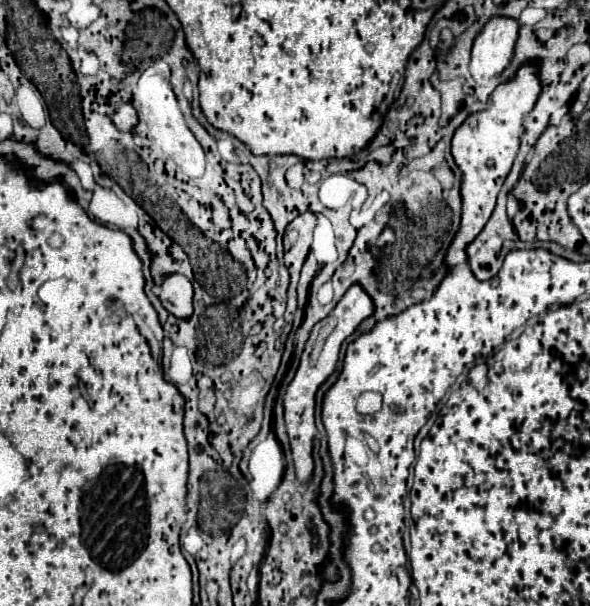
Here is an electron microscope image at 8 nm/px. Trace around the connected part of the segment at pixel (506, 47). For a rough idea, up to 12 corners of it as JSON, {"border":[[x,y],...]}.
{"border":[[491,17],[473,41],[477,83],[499,75],[513,55],[519,25]]}

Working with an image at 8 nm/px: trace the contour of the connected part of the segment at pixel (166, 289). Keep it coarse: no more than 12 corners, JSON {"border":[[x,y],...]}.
{"border":[[179,273],[163,279],[161,305],[179,319],[193,313],[193,285]]}

